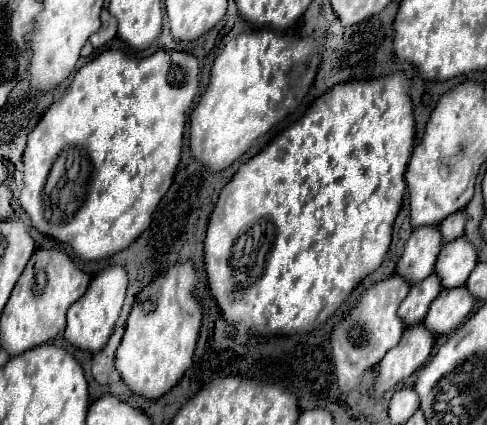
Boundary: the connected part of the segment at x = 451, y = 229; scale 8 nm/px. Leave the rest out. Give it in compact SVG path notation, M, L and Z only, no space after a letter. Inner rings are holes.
M460 211L460 213L452 213L452 217L444 219L440 223L440 233L444 237L444 241L454 241L458 237L464 235L464 227L466 227L466 213Z

